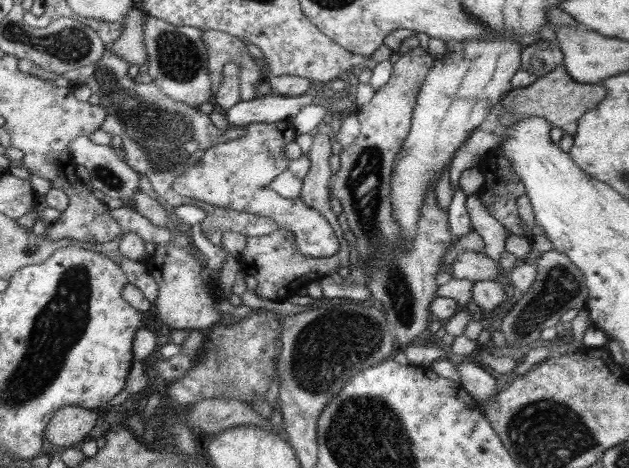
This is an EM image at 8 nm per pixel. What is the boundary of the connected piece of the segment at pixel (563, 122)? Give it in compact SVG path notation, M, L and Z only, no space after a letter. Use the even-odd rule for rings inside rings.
M563 64L557 65L549 73L539 76L531 85L521 88L512 88L502 99L501 107L505 108L505 115L501 123L509 125L525 118L525 116L541 116L549 120L553 127L559 127L563 133L574 136L577 121L586 111L595 109L607 95L607 89L599 84L579 83L571 78Z

